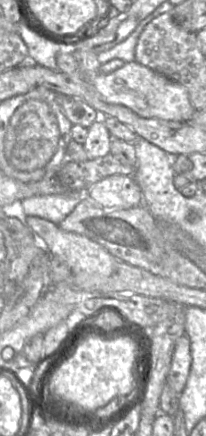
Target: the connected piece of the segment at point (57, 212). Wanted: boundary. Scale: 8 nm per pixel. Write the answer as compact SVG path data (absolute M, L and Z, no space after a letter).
M77 192L36 195L23 199L21 204L26 216L37 216L58 225L74 210L82 195Z

